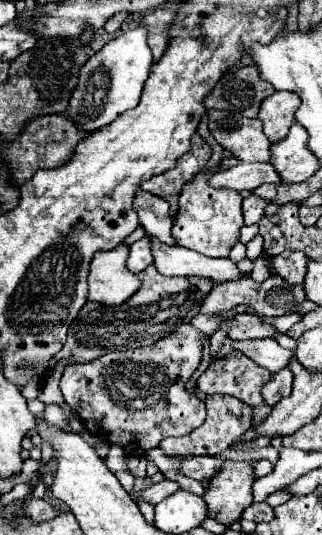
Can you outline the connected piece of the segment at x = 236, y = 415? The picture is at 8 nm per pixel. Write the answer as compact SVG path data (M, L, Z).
M206 395L206 411L208 411L208 417L206 421L194 429L192 433L184 435L184 437L168 437L160 443L160 449L166 453L166 455L186 455L186 453L192 453L192 455L218 455L220 451L228 449L230 441L238 439L240 435L244 435L250 425L252 425L252 409L248 405L244 405L242 401L238 401L236 397L230 397L230 395Z

